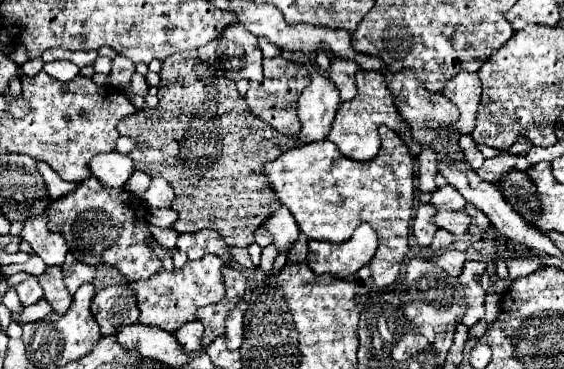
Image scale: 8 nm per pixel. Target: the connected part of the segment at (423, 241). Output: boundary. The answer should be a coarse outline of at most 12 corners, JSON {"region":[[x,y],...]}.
{"region":[[421,204],[413,220],[413,236],[419,246],[429,246],[437,226],[431,218],[437,210]]}

